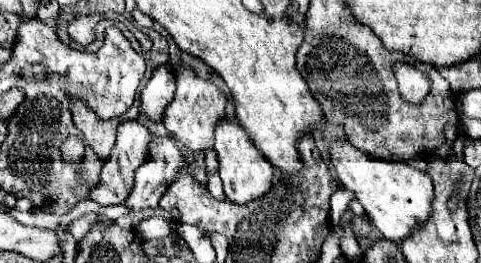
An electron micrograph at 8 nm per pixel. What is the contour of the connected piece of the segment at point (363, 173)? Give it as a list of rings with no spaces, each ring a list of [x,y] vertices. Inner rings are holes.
[[[337,139],[337,141],[331,143],[331,147],[329,147],[329,161],[331,161],[333,169],[337,171],[337,179],[341,181],[341,185],[355,193],[355,199],[363,205],[365,215],[381,231],[383,237],[387,237],[391,241],[399,241],[399,239],[407,237],[413,227],[421,225],[429,217],[431,201],[433,201],[433,183],[431,183],[427,173],[415,169],[413,165],[409,165],[405,161],[387,161],[387,159],[373,157],[373,155],[365,153],[363,149],[357,149],[347,139]]]

